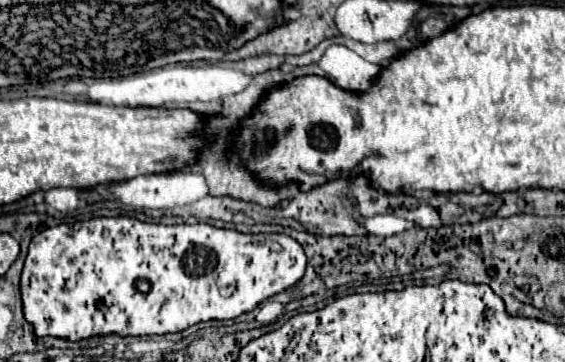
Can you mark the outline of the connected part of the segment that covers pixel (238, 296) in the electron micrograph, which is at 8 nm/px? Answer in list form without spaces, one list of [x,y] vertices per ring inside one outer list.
[[[99,217],[99,219],[87,219],[79,223],[61,223],[55,227],[49,227],[41,233],[37,233],[31,239],[29,253],[25,259],[25,267],[21,273],[21,301],[23,301],[23,315],[27,323],[33,325],[33,333],[37,337],[59,337],[69,341],[81,341],[97,335],[121,335],[121,337],[141,337],[141,335],[165,335],[165,333],[177,333],[183,331],[199,321],[209,319],[235,319],[247,311],[253,311],[261,301],[273,297],[275,293],[281,293],[289,287],[293,287],[303,275],[305,275],[305,253],[303,247],[291,239],[289,235],[277,235],[277,233],[259,233],[259,235],[245,235],[233,229],[217,229],[205,223],[197,225],[155,225],[155,223],[143,223],[139,219],[131,217]]]

